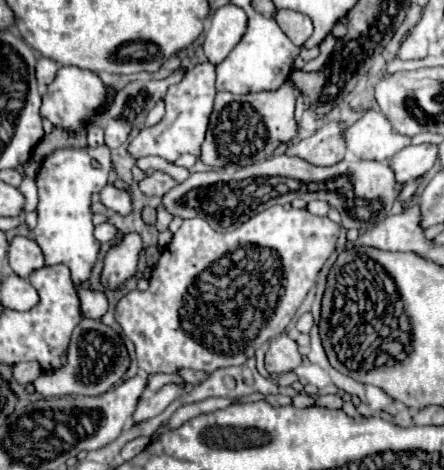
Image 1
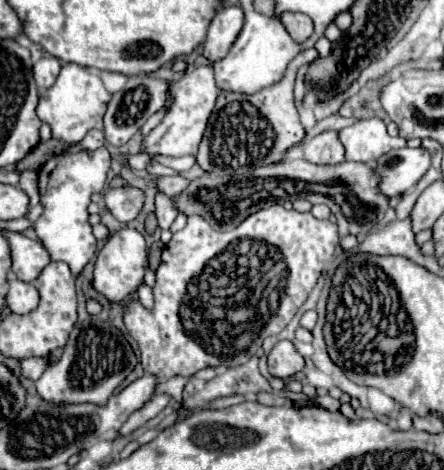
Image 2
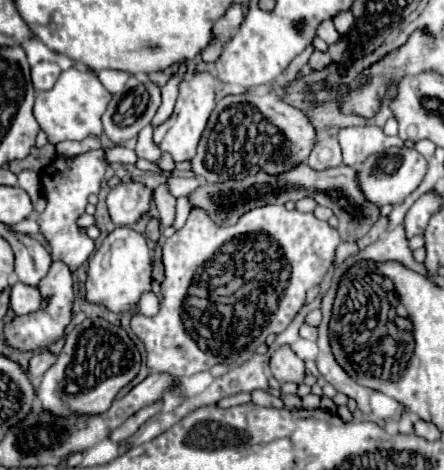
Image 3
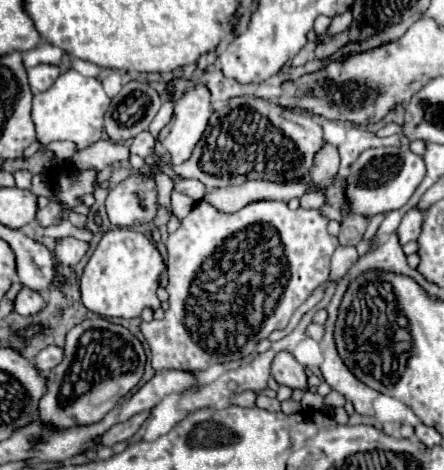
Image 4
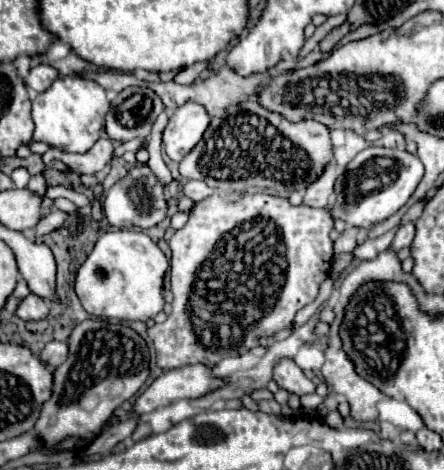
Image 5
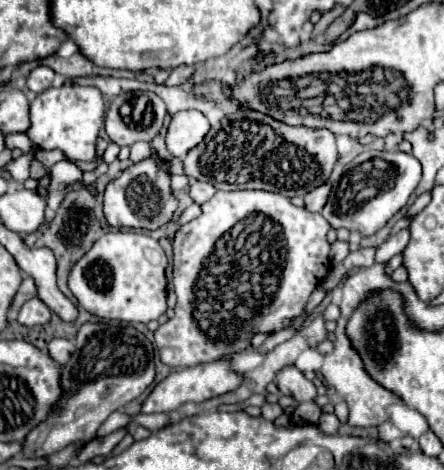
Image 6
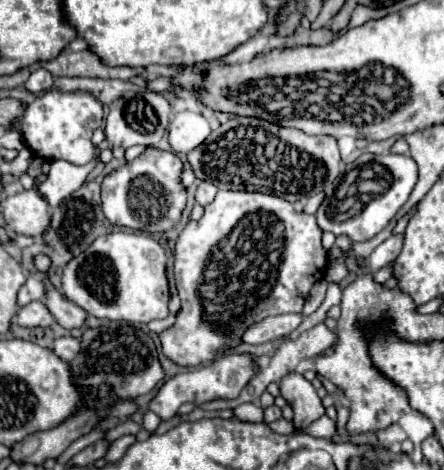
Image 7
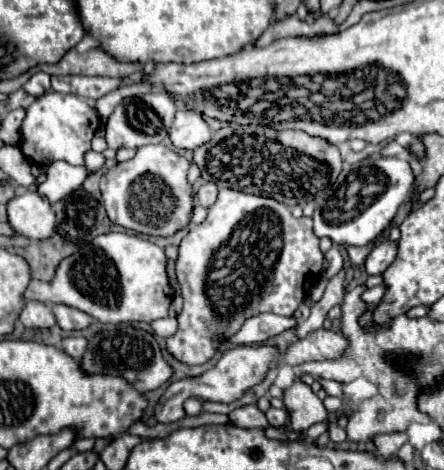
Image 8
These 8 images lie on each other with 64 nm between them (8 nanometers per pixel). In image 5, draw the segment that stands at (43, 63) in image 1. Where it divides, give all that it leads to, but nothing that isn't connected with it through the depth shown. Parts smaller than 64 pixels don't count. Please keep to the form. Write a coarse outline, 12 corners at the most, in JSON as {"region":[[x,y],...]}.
{"region":[[48,64],[30,70],[26,86],[44,92],[58,72]]}

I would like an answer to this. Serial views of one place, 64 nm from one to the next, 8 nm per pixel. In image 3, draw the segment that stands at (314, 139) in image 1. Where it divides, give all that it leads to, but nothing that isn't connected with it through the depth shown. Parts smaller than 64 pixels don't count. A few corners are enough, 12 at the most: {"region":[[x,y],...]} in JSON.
{"region":[[318,138],[308,158],[312,170],[342,164],[338,142]]}

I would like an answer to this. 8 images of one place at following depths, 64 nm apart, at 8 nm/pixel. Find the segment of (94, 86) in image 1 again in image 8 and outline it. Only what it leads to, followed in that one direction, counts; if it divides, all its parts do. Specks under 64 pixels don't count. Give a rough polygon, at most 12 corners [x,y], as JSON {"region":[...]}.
{"region":[[46,92],[26,110],[28,162],[82,164],[100,116],[76,94]]}

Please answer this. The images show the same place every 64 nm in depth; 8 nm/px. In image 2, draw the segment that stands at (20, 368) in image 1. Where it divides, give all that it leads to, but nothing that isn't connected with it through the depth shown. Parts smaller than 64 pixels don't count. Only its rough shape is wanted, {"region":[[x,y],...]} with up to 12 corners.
{"region":[[46,358],[22,360],[22,376],[36,382],[50,362]]}

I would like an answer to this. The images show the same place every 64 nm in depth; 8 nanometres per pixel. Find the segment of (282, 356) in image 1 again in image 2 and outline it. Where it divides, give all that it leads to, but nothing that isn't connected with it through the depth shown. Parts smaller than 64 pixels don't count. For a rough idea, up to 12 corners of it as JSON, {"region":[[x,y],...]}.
{"region":[[288,340],[276,342],[268,372],[290,378],[304,370],[304,358]]}

